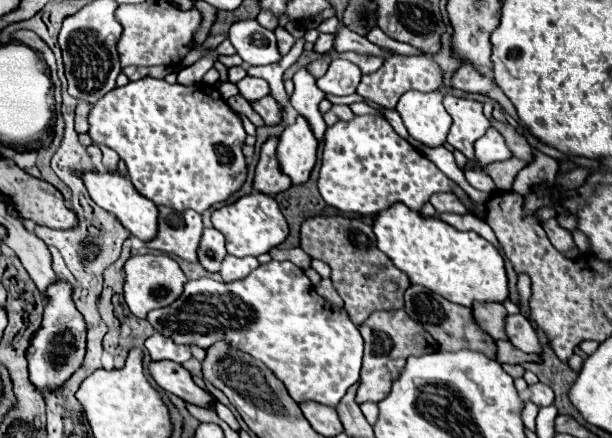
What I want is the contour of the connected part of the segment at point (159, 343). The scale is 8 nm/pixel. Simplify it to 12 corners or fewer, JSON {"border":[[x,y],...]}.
{"border":[[154,332],[146,340],[152,360],[186,362],[192,354],[168,336]]}

